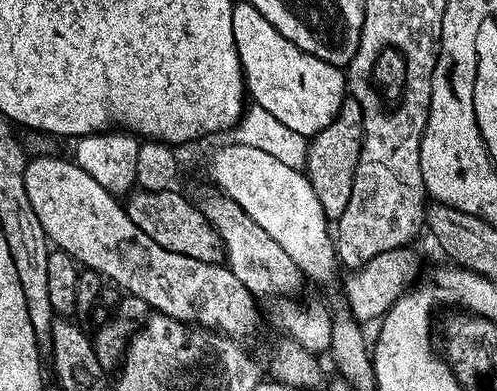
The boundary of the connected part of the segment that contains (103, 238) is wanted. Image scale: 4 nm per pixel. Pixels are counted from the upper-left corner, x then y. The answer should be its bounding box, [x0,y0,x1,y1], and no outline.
[24,158,260,340]

